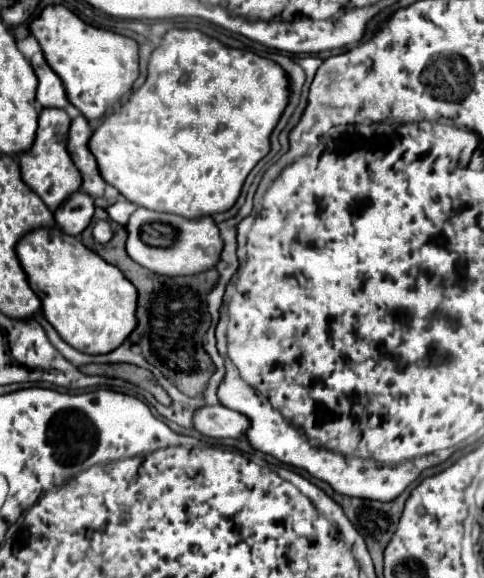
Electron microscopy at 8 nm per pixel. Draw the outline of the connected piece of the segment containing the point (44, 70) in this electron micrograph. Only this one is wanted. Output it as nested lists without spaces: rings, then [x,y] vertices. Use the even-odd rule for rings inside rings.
[[[37,52],[31,58],[31,66],[39,78],[39,86],[37,86],[37,102],[41,106],[55,106],[55,108],[65,108],[69,104],[67,96],[65,96],[65,88],[61,84],[61,78],[51,70],[51,66],[47,64],[43,52]]]

